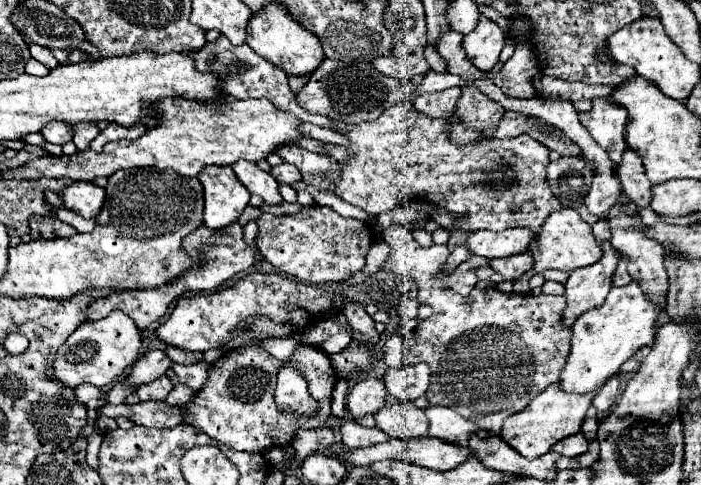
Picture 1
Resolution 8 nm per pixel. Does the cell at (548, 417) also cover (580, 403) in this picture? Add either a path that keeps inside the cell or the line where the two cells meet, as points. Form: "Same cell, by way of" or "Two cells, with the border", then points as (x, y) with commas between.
Same cell, by way of (565, 413)

